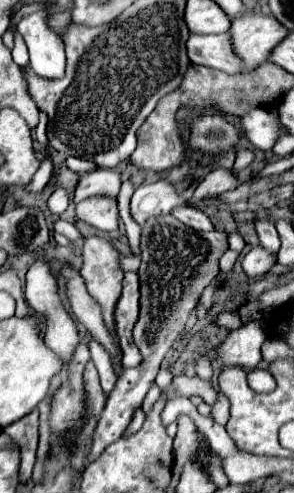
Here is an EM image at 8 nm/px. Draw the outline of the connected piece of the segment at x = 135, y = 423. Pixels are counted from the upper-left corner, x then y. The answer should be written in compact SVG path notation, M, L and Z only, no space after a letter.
M140 408L137 411L135 411L133 419L130 423L130 425L127 427L126 431L123 434L123 437L128 437L128 435L132 435L140 429L140 427L143 425L145 421L145 414L143 410Z

